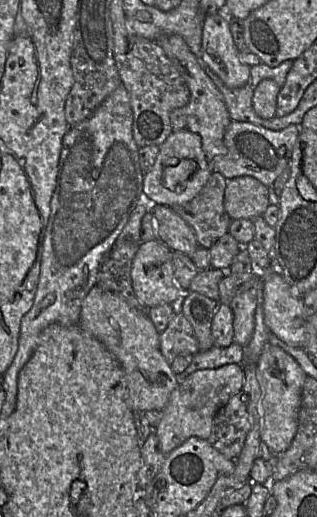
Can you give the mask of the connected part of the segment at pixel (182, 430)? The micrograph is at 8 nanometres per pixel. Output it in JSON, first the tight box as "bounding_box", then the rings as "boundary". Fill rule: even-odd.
{"bounding_box":[154,363,243,455],"boundary":[[[237,363],[226,364],[214,369],[197,370],[183,381],[179,381],[163,409],[161,421],[154,428],[160,450],[168,455],[190,437],[207,439],[211,434],[216,413],[233,395],[242,390],[243,384],[243,366]]]}

